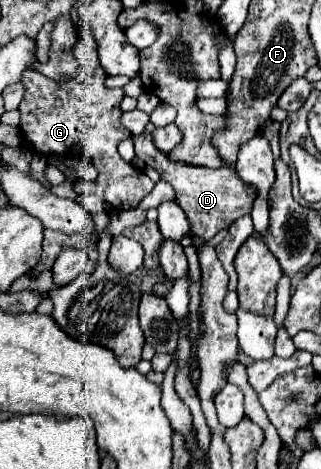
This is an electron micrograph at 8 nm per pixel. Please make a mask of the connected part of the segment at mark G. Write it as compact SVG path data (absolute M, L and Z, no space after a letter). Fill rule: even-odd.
M91 35L77 41L77 59L79 71L75 79L63 85L55 85L35 69L27 69L23 73L21 83L25 87L25 97L19 105L21 139L27 147L41 155L89 157L99 171L95 193L119 211L135 209L155 183L144 172L137 171L131 163L123 161L117 153L119 143L131 137L131 133L121 123L123 111L119 105L125 93L123 89L109 89L105 85L107 73L97 59L97 47Z

